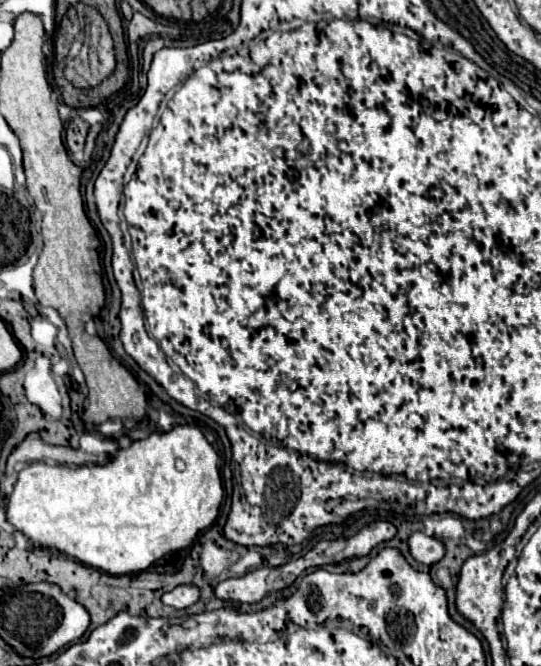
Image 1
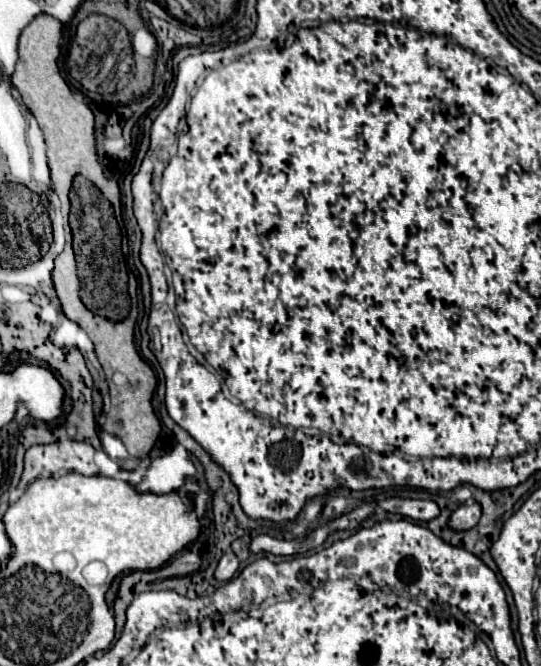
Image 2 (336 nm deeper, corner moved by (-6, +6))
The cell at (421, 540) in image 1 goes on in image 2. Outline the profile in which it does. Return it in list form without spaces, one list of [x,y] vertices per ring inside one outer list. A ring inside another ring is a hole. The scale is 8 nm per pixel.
[[[469,503],[469,505],[459,505],[453,515],[451,515],[451,529],[455,531],[465,531],[465,529],[471,529],[479,523],[481,519],[481,505],[479,503]]]

